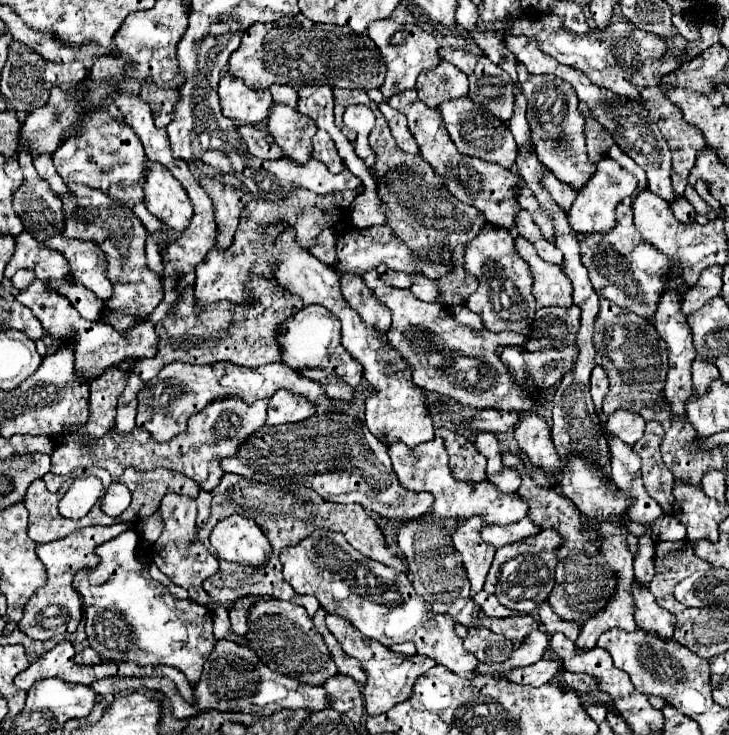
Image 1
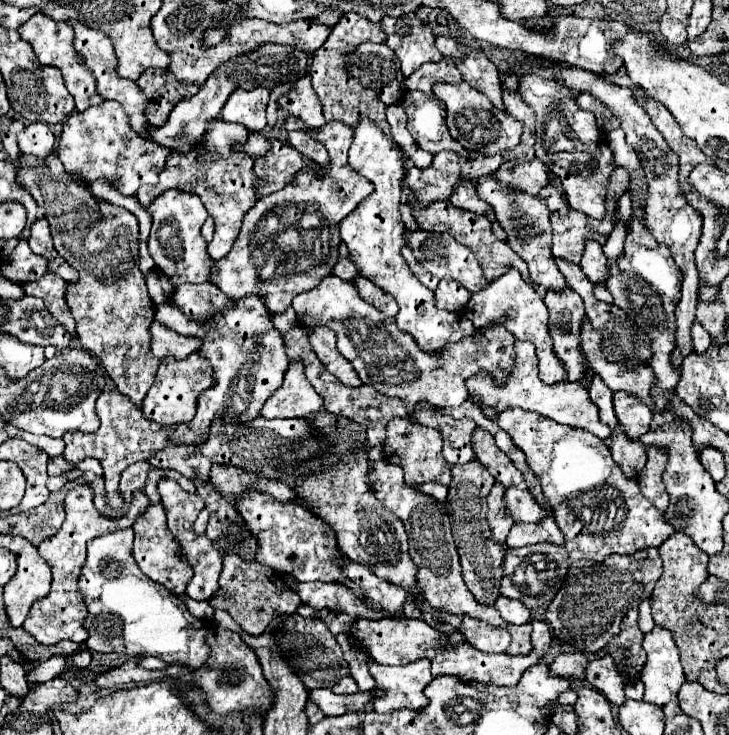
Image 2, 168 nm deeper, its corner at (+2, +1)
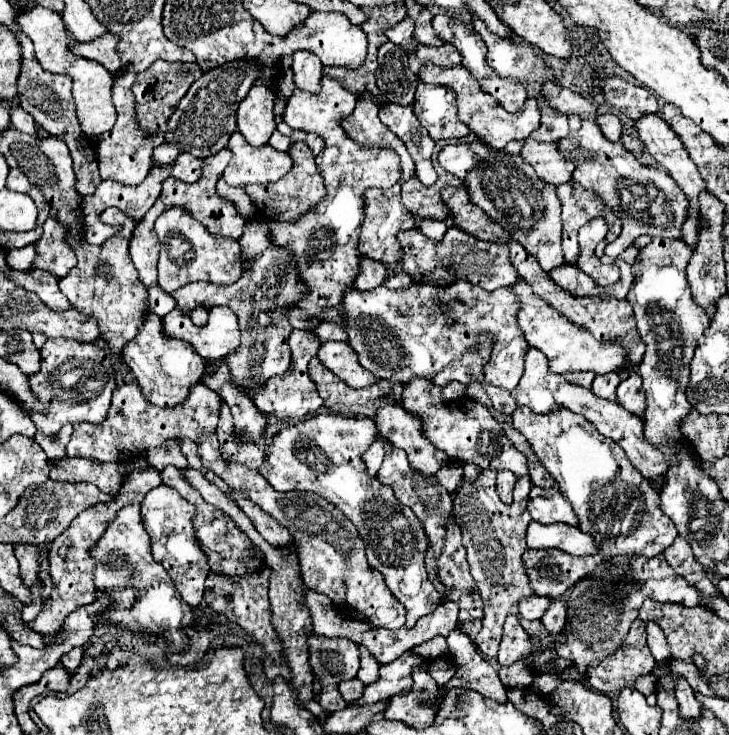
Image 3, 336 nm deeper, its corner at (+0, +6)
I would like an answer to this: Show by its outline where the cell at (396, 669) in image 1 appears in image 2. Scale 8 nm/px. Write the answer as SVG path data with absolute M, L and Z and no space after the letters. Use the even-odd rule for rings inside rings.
M369 659L369 671L377 681L375 689L381 691L381 695L373 697L373 711L389 713L403 707L419 711L427 705L423 689L433 679L427 659L401 667L385 667Z

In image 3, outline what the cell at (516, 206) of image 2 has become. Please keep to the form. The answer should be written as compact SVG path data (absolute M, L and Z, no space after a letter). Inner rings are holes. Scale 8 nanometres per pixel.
M479 138L469 144L445 146L439 152L439 164L455 174L467 190L471 202L475 202L489 218L501 224L515 242L531 252L545 272L563 264L561 252L561 202L557 198L557 186L545 184L531 164L523 162L521 154L507 154L481 142Z

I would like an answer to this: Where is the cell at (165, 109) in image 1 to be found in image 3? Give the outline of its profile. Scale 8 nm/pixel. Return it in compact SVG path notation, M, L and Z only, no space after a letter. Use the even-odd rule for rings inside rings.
M157 60L145 72L139 72L135 84L131 86L131 92L135 94L135 114L139 128L145 130L145 134L167 132L167 118L171 118L175 106L179 106L179 100L191 88L191 82L195 82L201 74L203 72L199 68L195 72L183 74L183 62L165 62L165 60Z

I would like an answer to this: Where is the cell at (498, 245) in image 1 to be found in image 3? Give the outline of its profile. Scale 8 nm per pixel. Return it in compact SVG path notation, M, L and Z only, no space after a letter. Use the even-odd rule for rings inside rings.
M517 282L511 288L521 300L519 326L525 332L525 340L529 342L529 346L541 350L547 356L551 372L563 374L569 370L575 370L575 372L583 370L583 372L607 374L607 372L625 372L627 370L627 366L629 366L627 354L629 352L621 346L621 342L617 338L607 338L605 342L595 340L589 330L573 324L563 314L559 314L555 308L547 306L547 302L543 302L543 298L539 298L531 290L531 286L525 282Z

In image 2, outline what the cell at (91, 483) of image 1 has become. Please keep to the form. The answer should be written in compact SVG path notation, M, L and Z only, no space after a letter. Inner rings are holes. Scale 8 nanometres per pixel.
M81 483L75 485L67 497L65 497L65 521L61 525L61 529L45 539L45 543L41 543L37 547L39 555L45 559L45 563L51 567L53 573L53 583L51 583L51 591L47 597L39 599L37 603L33 603L23 629L27 633L31 633L39 643L43 645L55 645L63 639L71 639L77 643L83 643L87 639L87 631L83 627L83 621L87 617L87 609L85 603L81 599L81 593L77 591L77 579L79 579L79 569L85 563L85 545L89 539L97 537L97 535L105 535L107 531L121 531L125 527L131 527L137 517L141 515L141 511L149 507L149 499L145 497L145 493L137 493L127 515L119 517L119 519L109 519L103 517L101 513L97 513L95 505L93 505L93 487L89 487L89 483Z

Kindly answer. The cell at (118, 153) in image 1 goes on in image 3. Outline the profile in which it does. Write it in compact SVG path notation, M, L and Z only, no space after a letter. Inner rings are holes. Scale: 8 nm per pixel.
M161 144L155 148L155 154L153 154L153 158L159 164L171 164L171 162L175 162L177 156L179 156L179 150L173 144Z

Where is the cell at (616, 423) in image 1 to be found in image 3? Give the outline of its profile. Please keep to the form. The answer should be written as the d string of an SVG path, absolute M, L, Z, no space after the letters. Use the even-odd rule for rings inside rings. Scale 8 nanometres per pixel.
M631 372L617 388L617 398L621 402L621 406L625 410L629 410L631 414L637 414L639 418L643 418L643 410L645 410L645 394L641 388L641 378L637 372Z

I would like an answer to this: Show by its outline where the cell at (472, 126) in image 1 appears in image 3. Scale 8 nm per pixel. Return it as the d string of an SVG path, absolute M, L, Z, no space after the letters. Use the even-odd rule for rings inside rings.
M427 62L419 70L419 78L421 78L421 82L427 82L427 84L449 86L457 94L459 120L465 122L477 138L481 138L483 142L487 142L489 146L493 146L497 150L505 148L511 140L529 138L529 134L541 126L541 112L539 112L539 104L535 98L527 98L523 108L519 112L511 114L511 112L503 110L487 92L481 90L479 82L471 76L471 72L463 64L459 64L459 66L435 66L435 64Z

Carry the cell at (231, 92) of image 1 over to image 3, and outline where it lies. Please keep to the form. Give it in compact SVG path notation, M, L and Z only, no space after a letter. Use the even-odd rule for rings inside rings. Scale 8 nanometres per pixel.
M255 84L237 110L237 128L251 146L265 146L277 126L273 116L275 94L265 84Z

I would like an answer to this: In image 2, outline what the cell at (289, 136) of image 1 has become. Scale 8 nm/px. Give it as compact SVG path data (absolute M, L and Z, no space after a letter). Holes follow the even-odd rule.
M311 75L293 83L290 93L277 99L277 105L283 113L301 119L309 129L317 129L327 123L321 113L321 101L311 87Z

